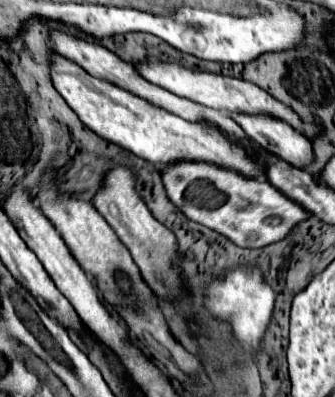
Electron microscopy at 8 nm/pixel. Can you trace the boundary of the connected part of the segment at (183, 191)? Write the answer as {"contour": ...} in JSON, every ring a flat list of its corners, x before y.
{"contour":[[177,163,163,167,163,183,169,199,191,219,233,241,239,247,259,249,285,239,311,215,271,183,249,179,207,163]]}

